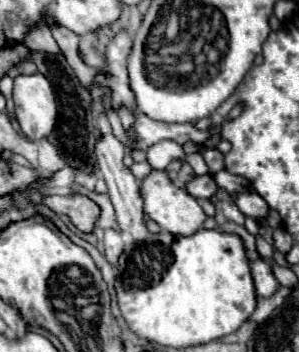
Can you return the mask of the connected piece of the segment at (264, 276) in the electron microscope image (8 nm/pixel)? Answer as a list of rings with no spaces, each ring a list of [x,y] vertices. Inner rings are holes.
[[[257,259],[251,263],[251,277],[253,277],[255,291],[261,297],[271,297],[279,289],[279,283],[277,283],[269,263],[265,263],[263,259]]]

